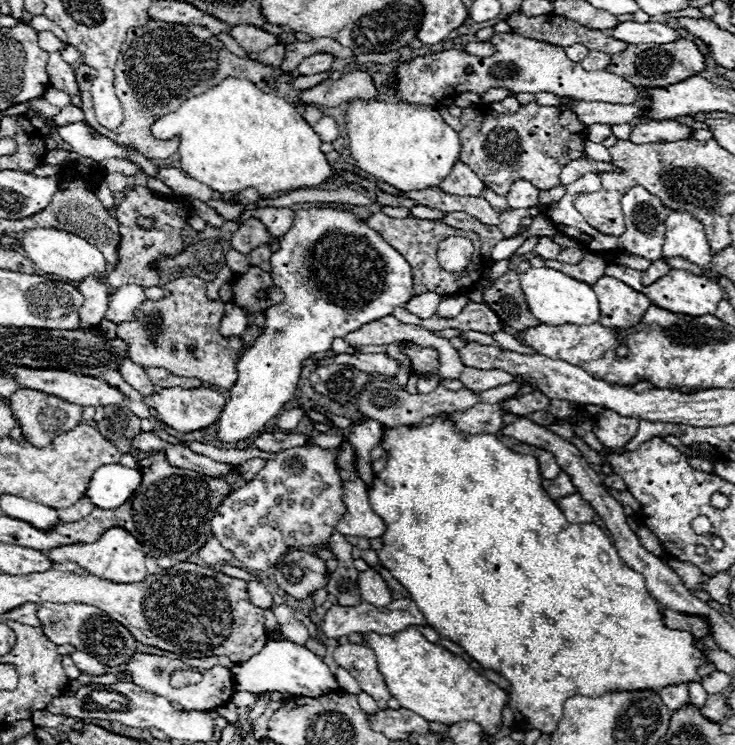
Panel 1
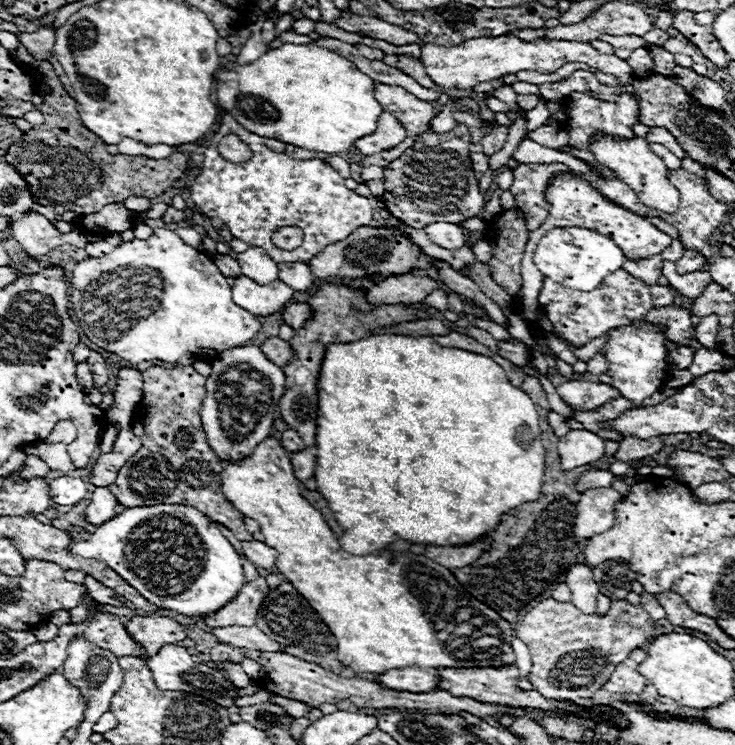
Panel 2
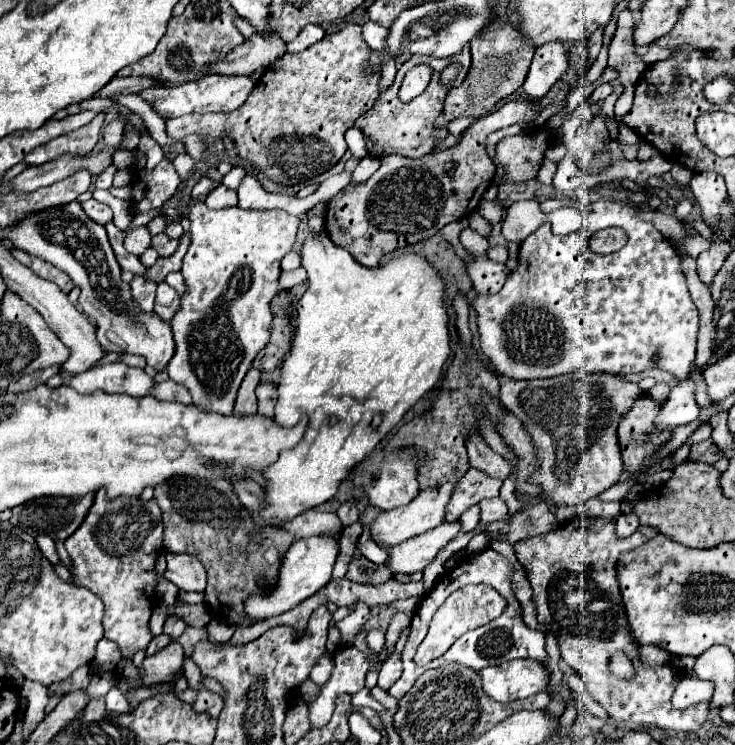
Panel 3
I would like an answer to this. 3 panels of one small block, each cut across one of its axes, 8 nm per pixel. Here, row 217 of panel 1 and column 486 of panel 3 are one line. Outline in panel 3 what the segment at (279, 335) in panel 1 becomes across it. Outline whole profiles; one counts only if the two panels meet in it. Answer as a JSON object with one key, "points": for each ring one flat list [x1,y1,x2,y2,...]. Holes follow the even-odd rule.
{"points":[[598,200,588,206,586,222,580,230,556,236,550,222,546,222,522,242,518,268,508,276,502,290,492,296,478,296,472,302,478,312,480,346,496,372,514,380,530,380,574,370,632,374,660,368,686,380,696,360,700,314,692,302,680,254,654,224,640,218,640,212,634,206],[606,226,620,226,628,234,628,242,622,250,600,256,588,248,588,240,596,230]]}

